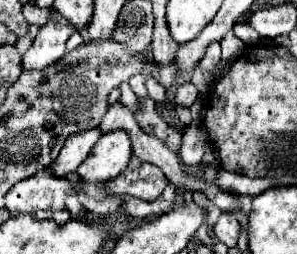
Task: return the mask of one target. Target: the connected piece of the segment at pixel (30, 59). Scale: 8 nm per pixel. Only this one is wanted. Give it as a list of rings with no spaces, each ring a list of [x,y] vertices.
[[[53,16],[53,20],[37,32],[31,48],[23,54],[21,68],[25,72],[43,72],[47,66],[61,60],[65,54],[65,42],[71,34],[73,30],[65,24],[65,20],[61,20],[61,16]]]

